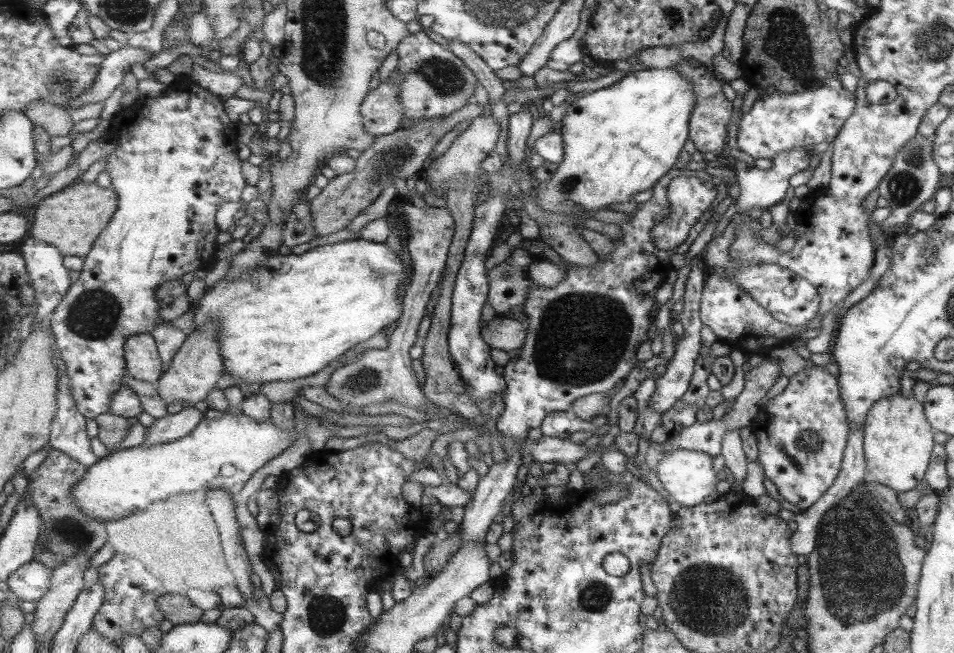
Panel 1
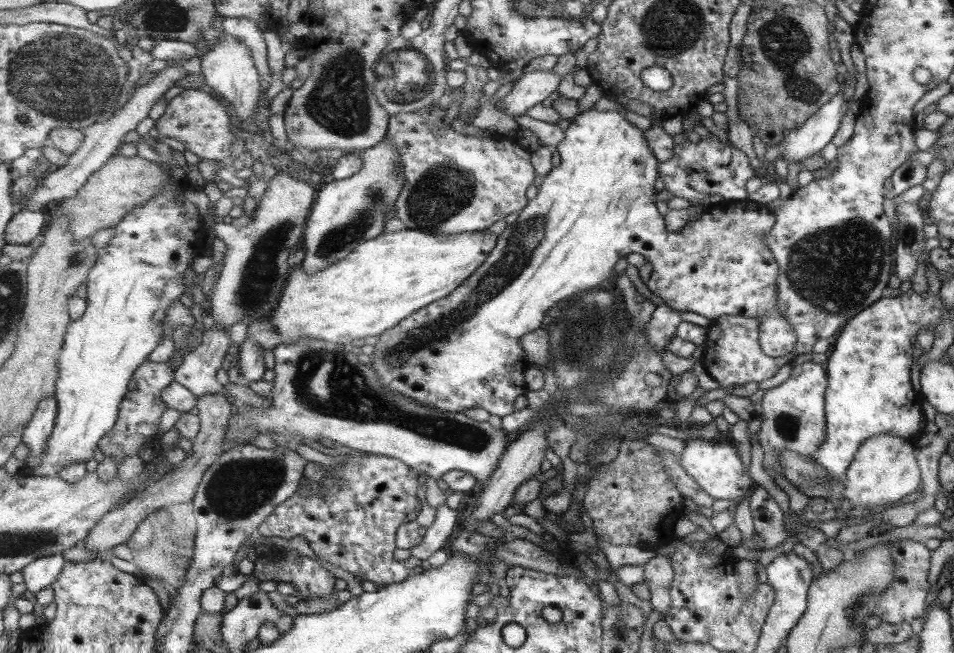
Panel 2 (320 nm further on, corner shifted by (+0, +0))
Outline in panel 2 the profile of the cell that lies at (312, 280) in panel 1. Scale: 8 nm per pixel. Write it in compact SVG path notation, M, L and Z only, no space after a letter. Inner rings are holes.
M404 229L383 233L360 244L345 260L311 274L300 266L293 268L279 306L267 316L276 327L281 343L297 339L323 339L346 344L351 340L378 337L400 324L405 318L448 297L477 272L496 246L497 235L489 231L461 234L429 234L427 231Z

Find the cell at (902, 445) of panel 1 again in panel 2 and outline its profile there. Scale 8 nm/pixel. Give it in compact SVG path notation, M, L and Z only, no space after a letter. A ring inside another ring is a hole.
M889 434L877 435L861 443L847 473L841 499L849 502L850 508L873 508L885 504L898 504L898 500L920 486L920 470L913 456L913 444Z

